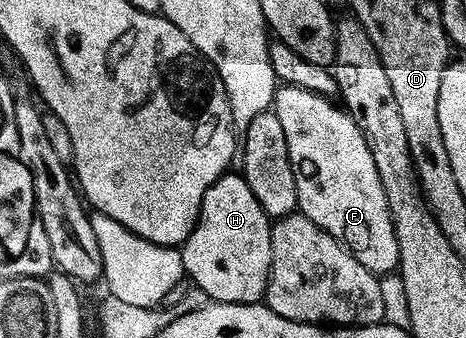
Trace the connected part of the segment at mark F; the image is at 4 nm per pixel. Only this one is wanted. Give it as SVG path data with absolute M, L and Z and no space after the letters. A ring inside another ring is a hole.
M281 86L277 90L274 110L278 121L282 121L286 145L290 145L290 161L298 185L299 214L330 233L330 237L337 239L361 265L370 269L372 275L383 277L399 272L398 237L392 224L386 189L382 189L382 177L378 177L378 165L374 165L374 153L370 153L370 145L366 145L366 137L362 137L362 129L358 129L355 120L348 116L343 106L336 105L333 100L306 89Z

